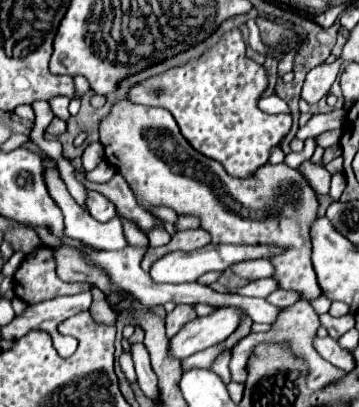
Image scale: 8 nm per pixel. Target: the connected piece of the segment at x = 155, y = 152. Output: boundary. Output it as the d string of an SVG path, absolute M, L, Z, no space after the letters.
M128 100L112 104L110 114L100 120L98 132L106 162L116 164L144 206L170 206L176 214L200 214L202 228L210 232L212 242L276 242L286 248L284 254L270 260L280 288L300 290L306 300L322 292L312 268L308 238L308 226L318 216L318 196L298 170L286 164L266 164L252 178L232 178L220 162L204 158L188 146L168 110L138 106Z

